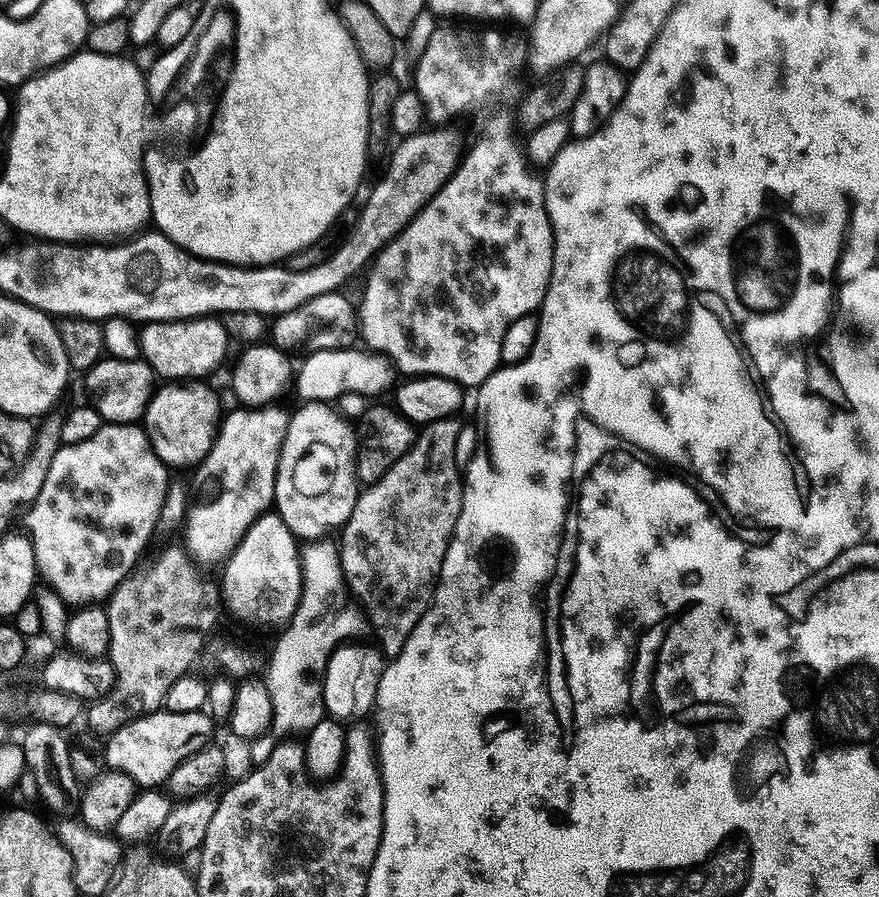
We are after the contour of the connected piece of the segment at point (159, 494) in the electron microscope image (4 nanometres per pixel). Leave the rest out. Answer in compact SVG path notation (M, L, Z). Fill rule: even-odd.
M105 422L98 430L98 434L94 434L94 438L86 438L86 442L63 445L54 454L54 458L50 462L50 470L42 482L42 490L38 493L38 498L33 502L31 508L27 509L26 517L28 516L29 528L27 531L30 533L30 539L34 546L37 569L43 575L44 572L48 575L45 576L46 582L60 595L66 605L83 606L107 601L113 590L127 578L129 572L137 567L138 561L141 559L139 556L143 554L144 547L147 546L148 539L151 538L152 531L155 530L156 523L160 520L160 511L166 508L170 487L168 472L170 473L169 465L163 464L158 458L158 454L154 454L154 450L150 446L150 438L139 423L109 424Z

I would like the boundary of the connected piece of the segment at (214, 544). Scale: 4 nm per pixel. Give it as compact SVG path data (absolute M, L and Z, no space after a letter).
M236 406L229 416L227 413L221 419L212 449L195 469L204 489L200 501L188 512L186 546L199 561L217 565L226 561L253 521L273 507L284 428L268 428L267 418L256 416L256 412L252 406Z

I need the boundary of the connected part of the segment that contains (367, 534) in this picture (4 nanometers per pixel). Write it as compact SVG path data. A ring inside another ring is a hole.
M456 418L435 420L423 425L415 433L412 444L378 478L373 484L367 485L357 495L356 505L350 518L339 533L340 568L345 577L361 580L364 584L373 584L384 591L384 604L376 608L380 616L372 620L372 628L376 631L379 647L385 657L396 656L402 646L406 646L406 638L410 630L414 630L417 620L432 605L432 593L442 562L446 558L446 550L452 541L452 535L458 522L458 514L464 501L464 481L462 465L456 461L454 446L458 446L458 430L461 421Z

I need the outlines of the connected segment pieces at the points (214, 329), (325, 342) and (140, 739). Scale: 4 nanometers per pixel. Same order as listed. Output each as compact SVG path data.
M197 318L194 320L154 320L145 323L139 329L140 355L147 364L152 367L157 377L165 376L163 379L168 382L184 382L189 378L204 378L207 372L212 372L224 360L228 352L230 337L216 318Z
M343 291L318 294L318 298L310 298L310 302L298 306L298 310L275 317L270 324L271 343L281 350L304 348L308 352L352 348L358 340L358 308L344 295Z
M157 710L147 716L138 716L117 728L107 737L103 745L102 760L113 772L126 774L138 786L152 790L163 785L170 774L187 756L203 748L213 739L212 720L207 711L192 713L172 713Z

